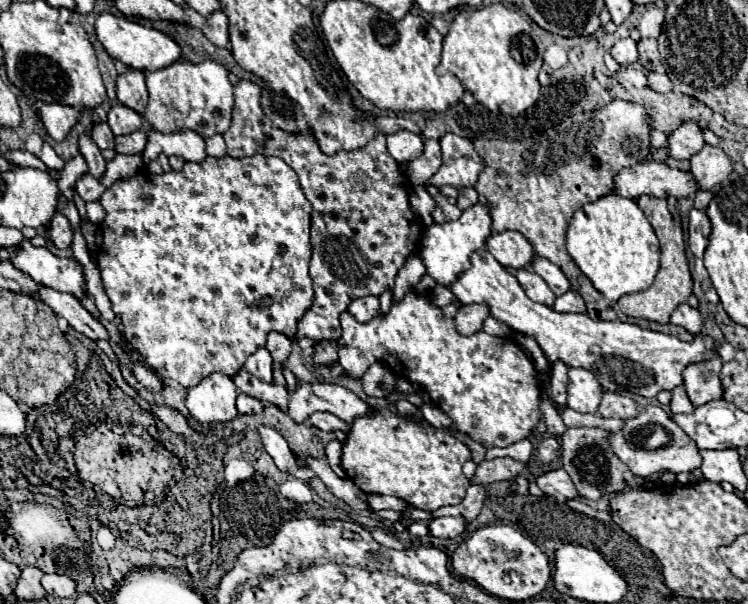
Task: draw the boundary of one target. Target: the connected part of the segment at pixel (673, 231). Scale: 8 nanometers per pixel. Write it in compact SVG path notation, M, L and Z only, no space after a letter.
M640 196L638 198L638 206L644 210L646 218L650 220L658 240L660 240L660 270L652 282L650 288L636 292L636 294L626 294L618 300L620 310L626 316L634 316L634 318L646 318L646 320L654 320L660 324L668 324L670 322L670 314L676 310L676 306L684 304L688 300L688 296L692 294L692 276L690 276L690 266L686 260L686 248L684 248L684 234L682 234L682 226L674 220L674 216L670 214L670 206L664 198L654 198L654 196Z

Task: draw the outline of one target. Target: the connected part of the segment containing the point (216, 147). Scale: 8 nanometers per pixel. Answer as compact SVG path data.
M214 134L206 140L206 154L220 158L226 154L226 144L224 144L224 136L222 134Z

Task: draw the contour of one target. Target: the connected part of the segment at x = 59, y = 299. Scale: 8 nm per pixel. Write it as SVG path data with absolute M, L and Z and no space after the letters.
M42 286L42 290L40 290L36 300L46 302L58 316L66 318L68 324L76 332L80 332L80 334L84 334L84 336L88 336L92 340L96 340L96 338L98 340L110 340L108 330L74 296Z

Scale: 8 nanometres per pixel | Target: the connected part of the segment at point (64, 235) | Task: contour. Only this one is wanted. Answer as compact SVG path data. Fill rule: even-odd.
M56 212L50 220L50 228L48 228L48 234L52 238L52 242L58 246L58 248L68 248L72 244L72 226L68 224L68 218L60 212Z

